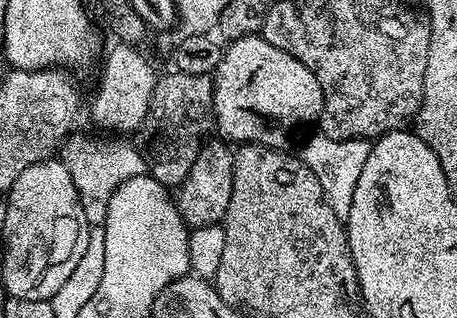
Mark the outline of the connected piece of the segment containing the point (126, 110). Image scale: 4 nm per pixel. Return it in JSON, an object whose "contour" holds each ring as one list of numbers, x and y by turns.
{"contour":[[119,41,110,49,103,63,99,89,91,103,91,117,102,132,111,129,123,135,127,129,136,130,148,113,157,72,139,51,136,46]]}

